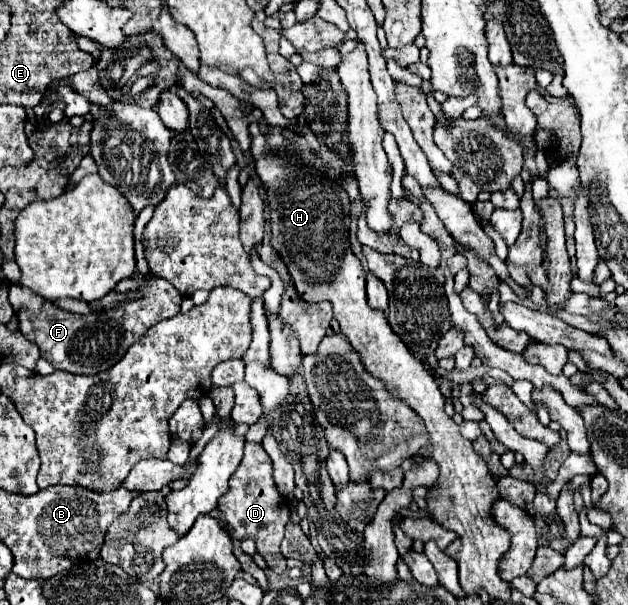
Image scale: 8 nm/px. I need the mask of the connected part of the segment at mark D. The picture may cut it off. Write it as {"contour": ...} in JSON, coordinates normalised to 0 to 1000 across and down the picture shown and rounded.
{"contour":[[[389,734],[389,757],[376,780],[366,787],[366,810],[347,826],[347,843],[373,876],[373,889],[404,889],[424,932],[443,949],[455,942],[455,922],[446,912],[446,896],[452,889],[452,869],[462,860],[462,836],[459,826],[439,810],[433,793],[433,760],[417,734]]]}

